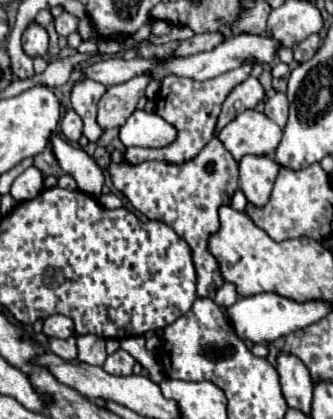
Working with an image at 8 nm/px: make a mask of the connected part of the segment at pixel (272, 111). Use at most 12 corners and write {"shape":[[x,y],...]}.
{"shape":[[276,93],[266,101],[264,115],[286,127],[288,99]]}

